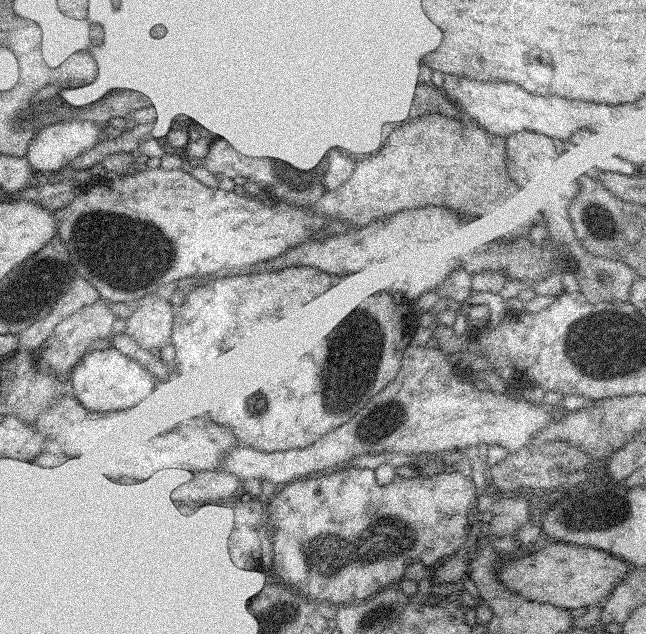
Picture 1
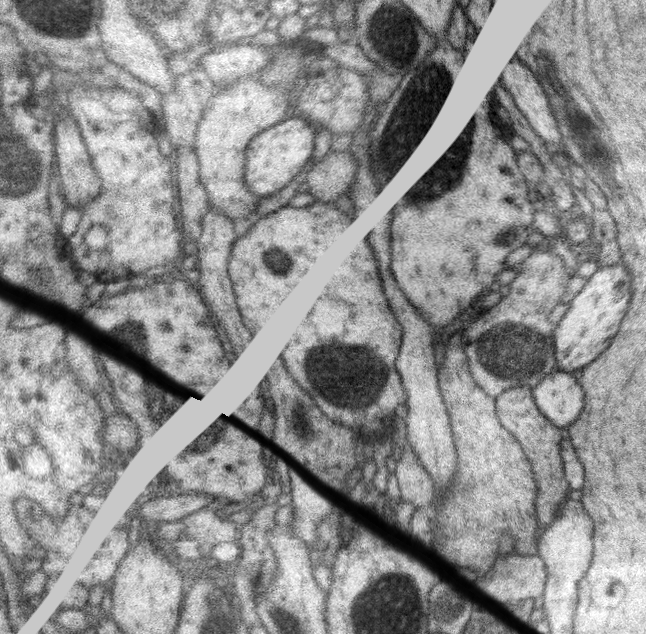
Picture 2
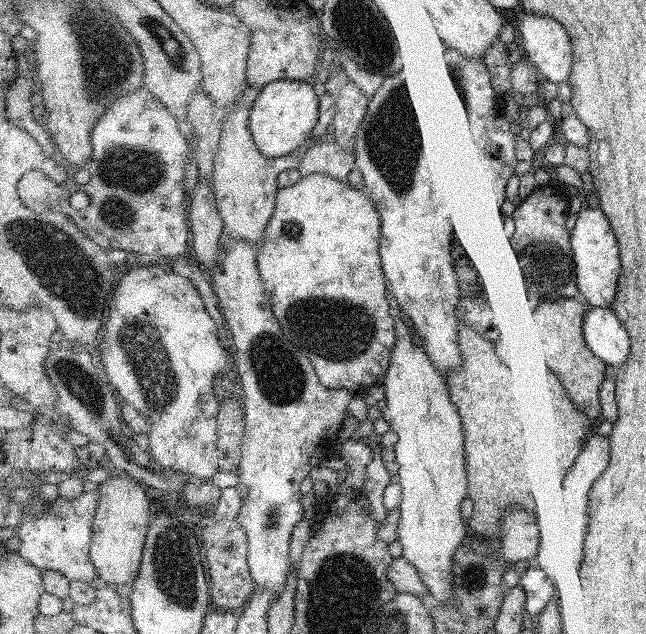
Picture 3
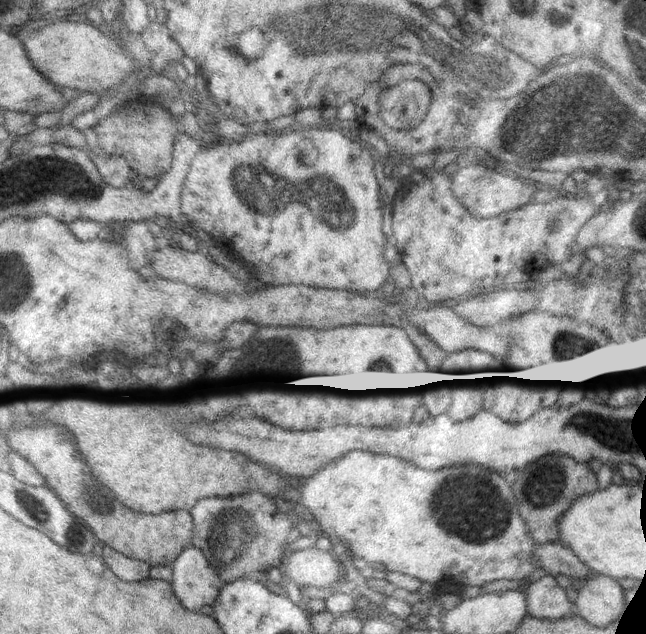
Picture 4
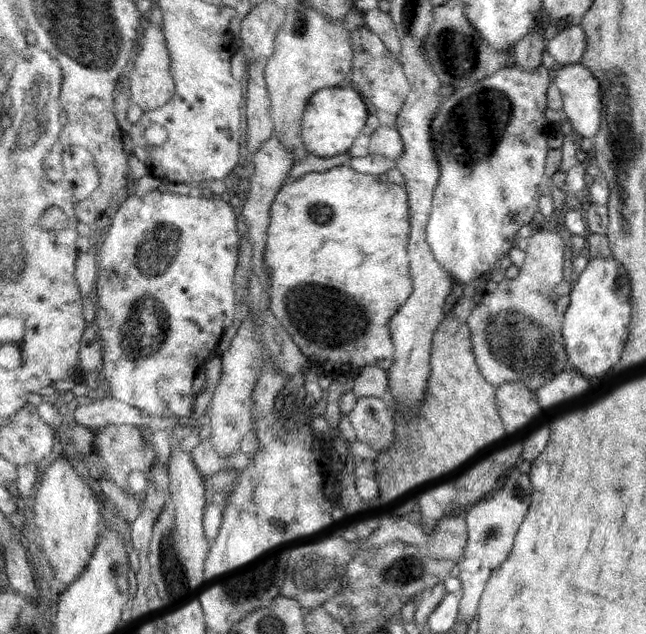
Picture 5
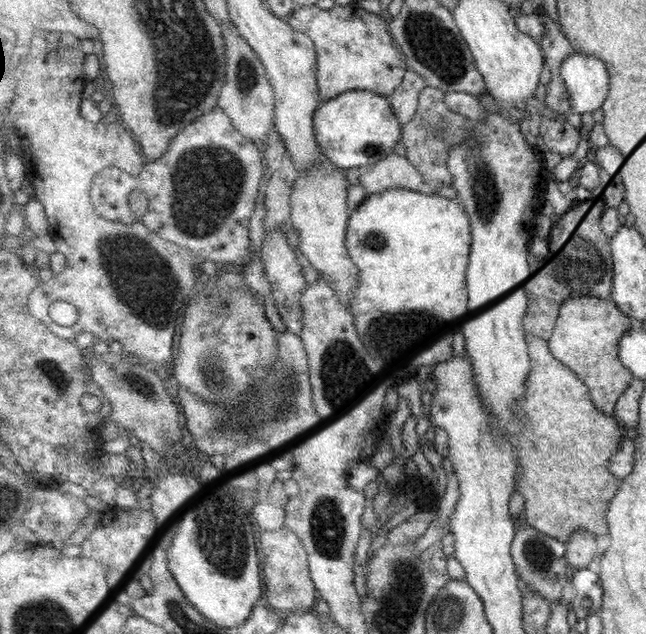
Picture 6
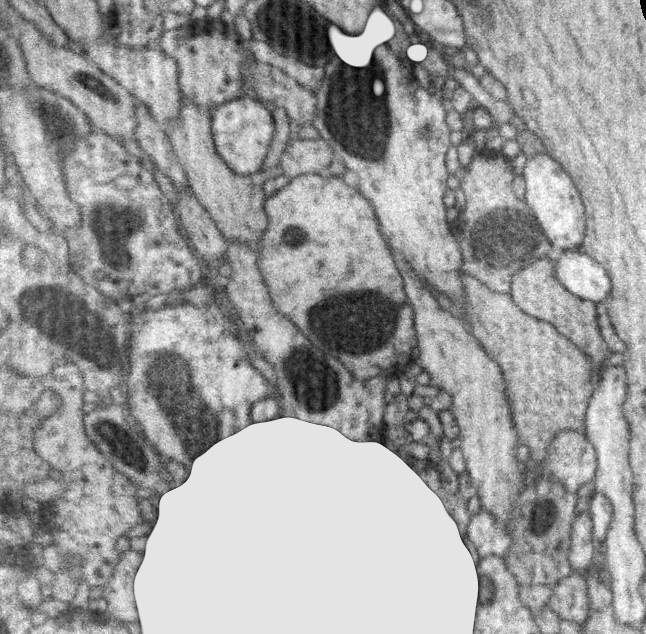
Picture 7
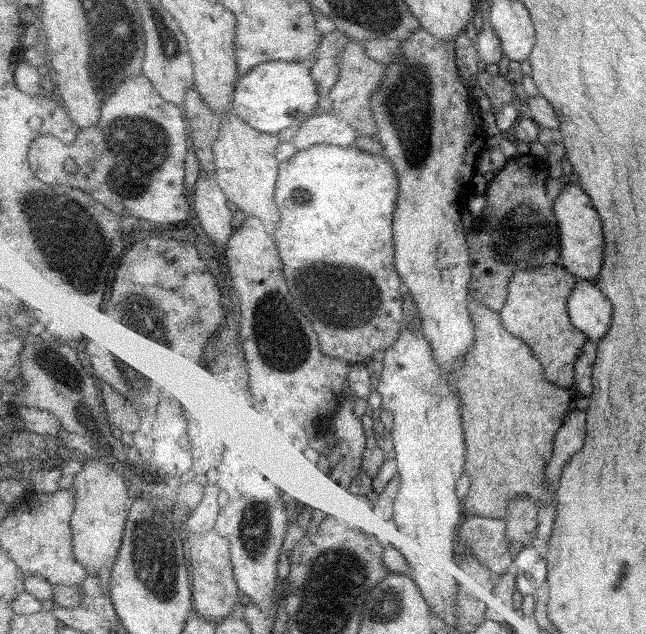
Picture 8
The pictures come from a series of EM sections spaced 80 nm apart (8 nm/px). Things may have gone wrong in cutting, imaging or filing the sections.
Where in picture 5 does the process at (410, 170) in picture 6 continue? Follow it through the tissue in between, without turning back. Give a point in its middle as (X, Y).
(387, 143)

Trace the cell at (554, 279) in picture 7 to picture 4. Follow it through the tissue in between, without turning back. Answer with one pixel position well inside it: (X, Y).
(51, 452)

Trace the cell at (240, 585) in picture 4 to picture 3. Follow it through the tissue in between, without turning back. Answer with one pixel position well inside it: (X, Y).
(600, 264)

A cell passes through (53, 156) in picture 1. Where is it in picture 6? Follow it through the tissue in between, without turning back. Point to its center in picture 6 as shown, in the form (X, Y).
(586, 77)

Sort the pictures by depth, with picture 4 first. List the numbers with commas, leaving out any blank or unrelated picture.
4, 5, 2, 1, 7, 3, 8, 6

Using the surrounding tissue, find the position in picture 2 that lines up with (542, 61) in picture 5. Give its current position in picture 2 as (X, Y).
(465, 25)

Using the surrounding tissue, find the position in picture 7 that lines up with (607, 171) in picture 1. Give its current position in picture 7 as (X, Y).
(591, 511)

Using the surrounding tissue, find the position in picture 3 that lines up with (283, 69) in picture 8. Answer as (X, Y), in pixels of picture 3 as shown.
(296, 87)

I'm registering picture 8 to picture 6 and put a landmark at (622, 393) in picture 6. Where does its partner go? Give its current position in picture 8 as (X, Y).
(578, 362)

